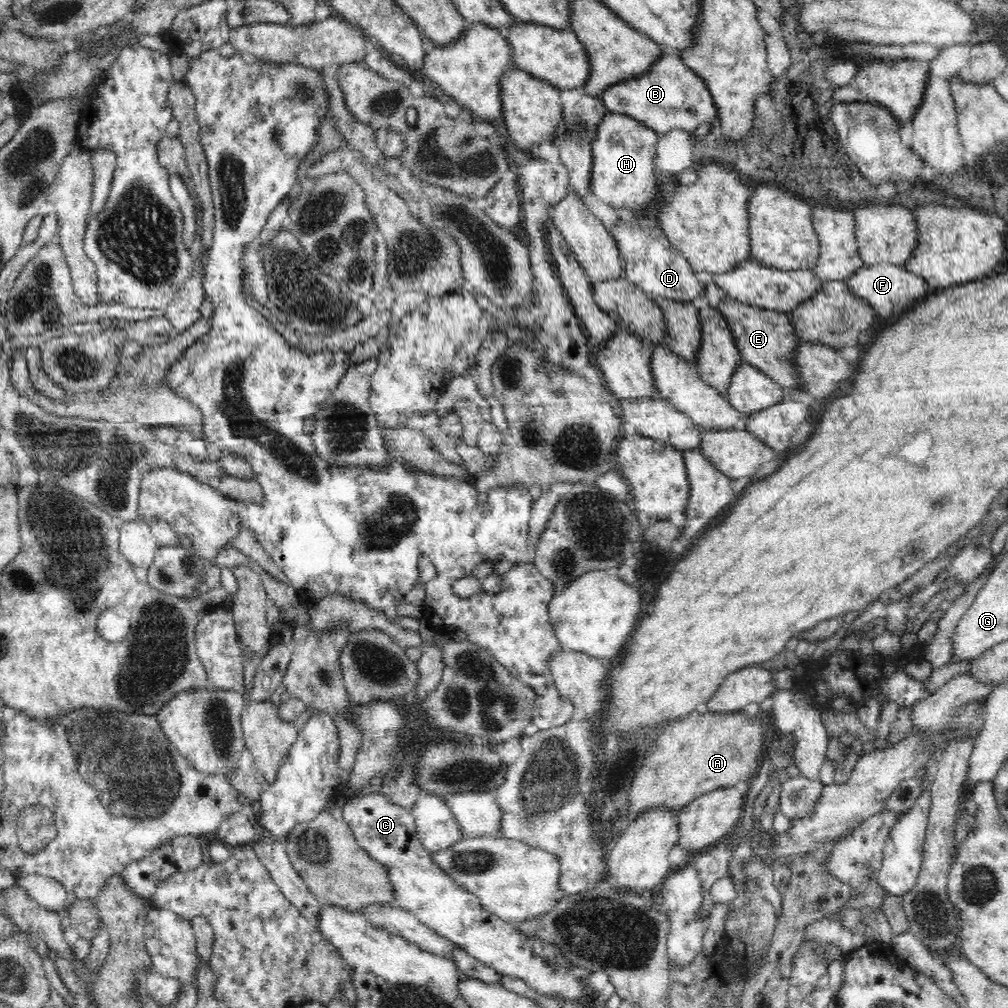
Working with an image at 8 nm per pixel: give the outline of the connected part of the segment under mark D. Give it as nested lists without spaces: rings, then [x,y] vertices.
[[[619,218],[610,233],[620,248],[626,280],[640,287],[650,299],[692,303],[696,298],[704,298],[704,286],[696,278],[689,261],[669,242],[660,226],[656,226],[652,231],[644,230],[637,221],[623,221]]]

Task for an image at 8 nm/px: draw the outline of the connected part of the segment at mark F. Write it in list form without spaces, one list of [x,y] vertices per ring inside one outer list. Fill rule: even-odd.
[[[889,263],[867,265],[846,282],[850,287],[850,293],[866,300],[874,308],[875,313],[882,318],[896,316],[896,314],[900,316],[917,303],[924,301],[932,291],[920,276],[907,272],[902,266]]]

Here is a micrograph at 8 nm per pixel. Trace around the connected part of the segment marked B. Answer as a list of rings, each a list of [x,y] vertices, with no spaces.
[[[661,46],[661,51],[660,60],[654,62],[648,72],[606,88],[600,94],[600,99],[609,112],[631,116],[659,135],[680,128],[689,132],[692,139],[696,138],[694,134],[700,124],[707,124],[710,128],[718,124],[718,109],[714,105],[714,97],[704,79],[682,61],[676,49]]]

